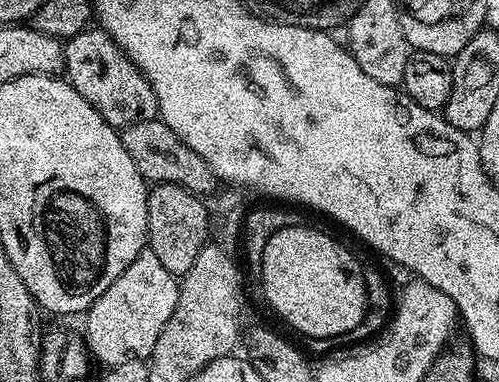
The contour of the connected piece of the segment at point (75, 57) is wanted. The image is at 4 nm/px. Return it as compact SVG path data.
M100 26L84 28L75 34L65 45L65 70L73 89L96 110L99 115L118 130L131 126L135 122L147 122L158 119L157 99L155 90L151 90L151 82L127 58L124 50L117 45L112 36L105 33Z

